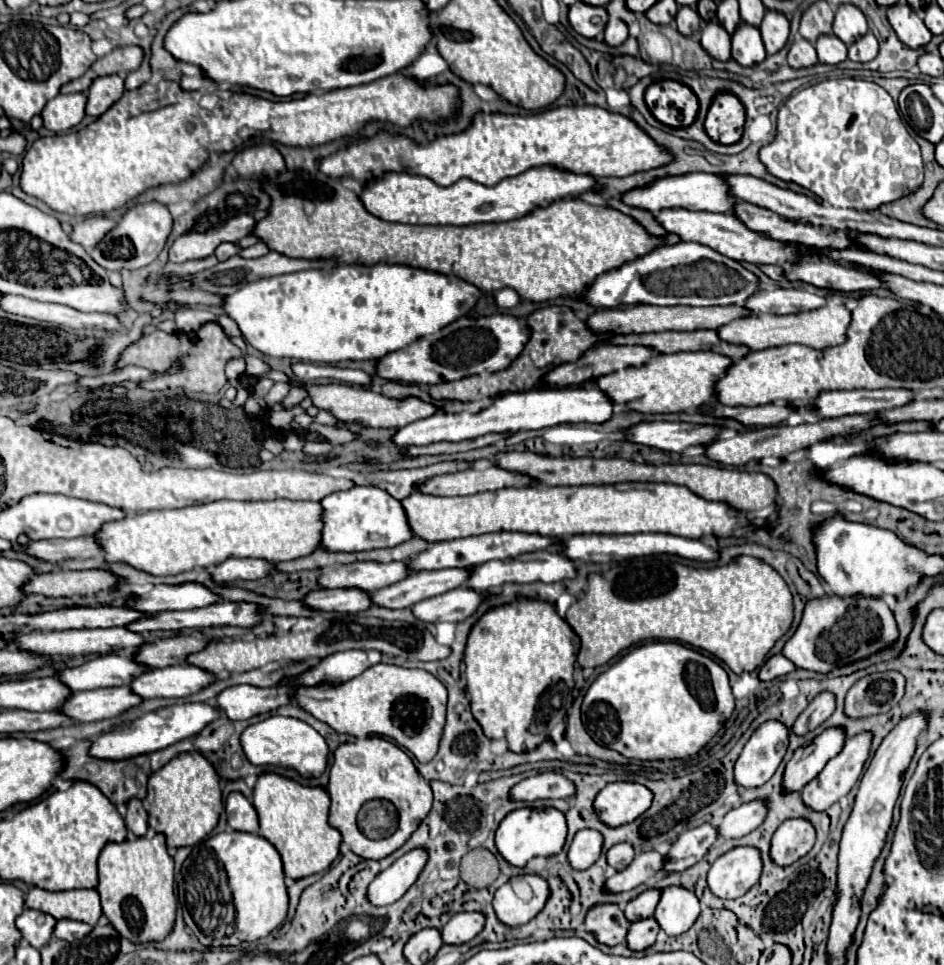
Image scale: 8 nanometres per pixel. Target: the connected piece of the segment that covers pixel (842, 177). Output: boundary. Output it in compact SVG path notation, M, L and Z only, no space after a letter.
M864 79L822 81L794 93L778 109L776 137L760 149L760 161L772 177L810 187L830 207L868 213L914 193L924 181L920 147L906 131L894 99Z

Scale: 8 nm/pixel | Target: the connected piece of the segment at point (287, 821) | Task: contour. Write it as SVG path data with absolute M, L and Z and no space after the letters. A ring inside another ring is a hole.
M266 771L258 775L252 803L260 819L258 835L268 839L276 847L282 857L286 877L300 879L324 871L338 857L342 835L328 823L330 795L326 787L308 787L290 777Z

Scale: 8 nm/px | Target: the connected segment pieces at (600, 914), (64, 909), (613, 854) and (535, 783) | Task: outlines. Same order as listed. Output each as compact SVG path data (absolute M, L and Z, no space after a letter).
M602 903L594 905L586 913L586 931L596 937L602 945L618 945L624 943L628 933L628 919L624 911L616 903Z
M30 887L26 907L50 913L54 919L76 919L88 925L96 925L102 915L100 895L96 889L46 891L40 887Z
M618 843L606 853L606 859L608 859L608 865L612 865L616 871L622 871L632 863L634 849L628 843Z
M546 771L532 775L518 785L512 787L510 797L516 801L536 801L536 799L558 799L558 797L572 797L576 787L570 779L560 773Z

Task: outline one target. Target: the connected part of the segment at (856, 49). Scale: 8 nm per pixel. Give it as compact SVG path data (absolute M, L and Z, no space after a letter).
M870 31L848 47L848 59L852 59L852 61L868 63L876 55L878 55L878 41L876 41L876 37Z

